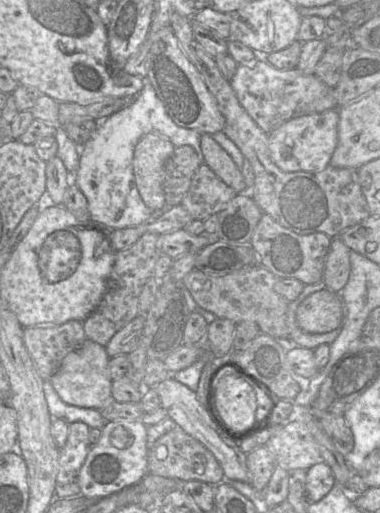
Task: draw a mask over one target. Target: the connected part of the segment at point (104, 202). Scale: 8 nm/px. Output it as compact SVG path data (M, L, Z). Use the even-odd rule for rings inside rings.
M148 77L142 79L144 79L144 88L141 92L134 97L128 106L116 113L111 114L103 120L90 140L88 140L80 148L79 166L73 174L73 182L79 187L87 198L91 220L101 223L111 230L136 227L150 218L160 217L172 208L168 205L164 205L163 208L152 211L146 206L139 194L133 170L133 158L135 146L143 135L149 132L157 132L167 137L175 147L190 145L195 149L200 162L205 163L204 154L201 149L202 134L195 129L188 129L177 125L169 116L164 104L157 96L156 91Z

